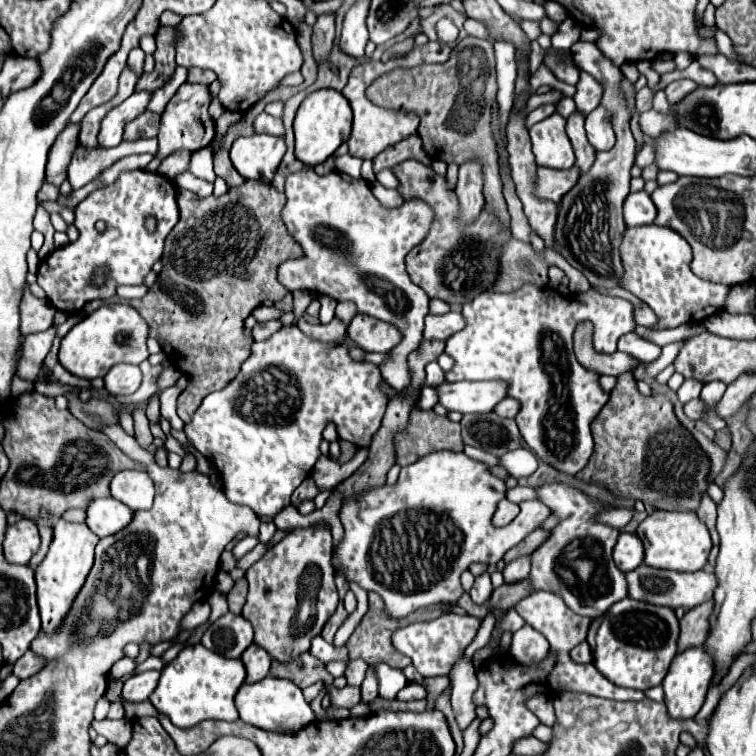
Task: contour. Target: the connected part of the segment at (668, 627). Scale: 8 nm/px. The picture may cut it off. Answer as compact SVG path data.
M625 598L613 604L603 618L591 622L587 642L593 650L593 664L603 676L617 686L645 692L663 682L669 662L677 654L677 636L679 620L673 608Z

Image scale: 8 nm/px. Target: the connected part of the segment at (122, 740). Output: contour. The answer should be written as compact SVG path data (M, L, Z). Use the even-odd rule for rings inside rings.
M105 718L105 720L97 722L97 726L93 722L93 728L97 730L97 734L105 736L107 742L111 742L119 748L123 748L131 740L131 720L127 720L127 718L121 718L121 720L107 720Z

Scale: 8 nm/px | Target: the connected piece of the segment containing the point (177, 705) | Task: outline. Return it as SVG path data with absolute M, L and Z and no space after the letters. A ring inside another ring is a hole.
M193 644L185 646L179 656L161 670L159 684L149 700L179 728L191 728L203 720L233 722L239 718L233 698L243 682L245 666L241 660L229 660L207 650L203 644Z

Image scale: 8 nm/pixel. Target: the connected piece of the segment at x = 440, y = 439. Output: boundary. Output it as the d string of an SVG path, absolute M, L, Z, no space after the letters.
M413 408L411 418L409 418L409 426L399 432L395 436L395 450L397 450L397 464L399 466L409 466L415 460L419 460L421 456L427 456L429 452L435 450L453 450L453 452L461 452L463 450L463 442L461 442L461 426L451 422L445 416L437 416L433 410L417 410Z

